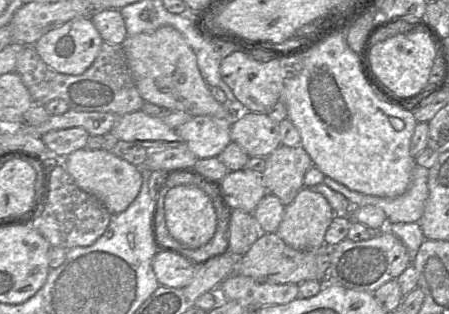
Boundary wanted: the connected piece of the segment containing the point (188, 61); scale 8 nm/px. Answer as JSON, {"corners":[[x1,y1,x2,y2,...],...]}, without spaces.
{"corners":[[164,25,164,26,159,27,158,29,156,29,152,33,140,33,140,34,130,36,130,37,127,36,125,41,122,44,122,47,124,49,125,57,126,57,126,60,127,60,127,65,128,65,128,68,131,72,131,75,132,75,133,81,135,83,135,86,136,86,137,90,139,91,141,97,143,98,143,100,145,102,150,102,150,103,158,105,162,108,181,110,181,111,184,111,184,112,190,114,192,117,200,116,200,115,209,115,209,116,214,116,214,117,223,118,223,119,230,119,231,116,234,116,236,118,239,116,239,115,232,115,232,113,230,113,224,107,223,104,219,103,212,96,211,91,210,91,210,87,205,82,205,80,203,79,203,77,200,73,200,70,198,68,195,53,193,52,191,47,186,42,183,35,178,30,176,30,174,27,172,27,170,25]]}

